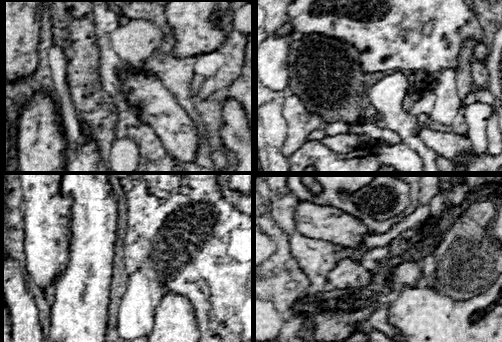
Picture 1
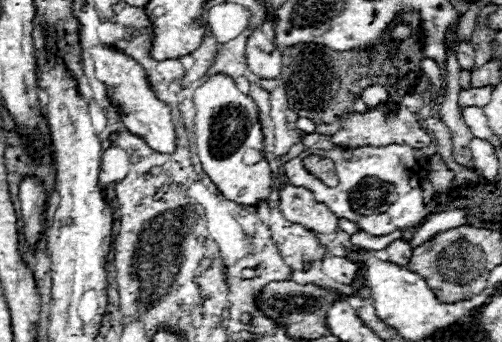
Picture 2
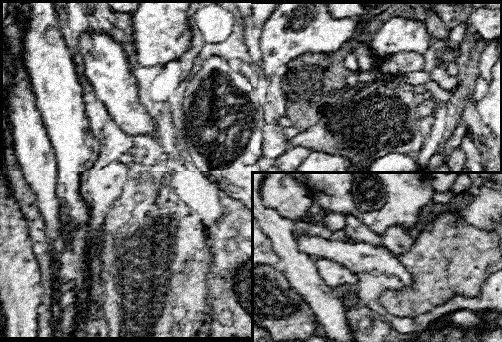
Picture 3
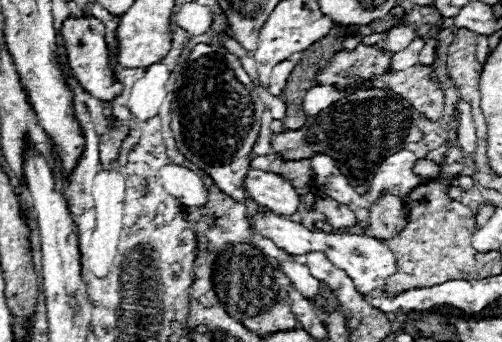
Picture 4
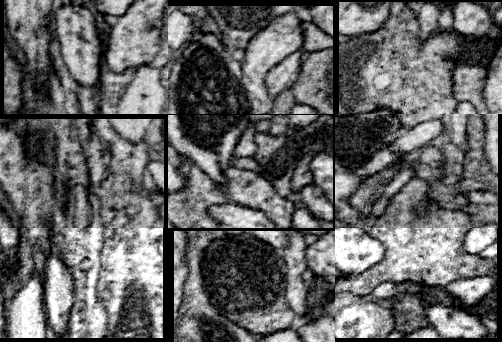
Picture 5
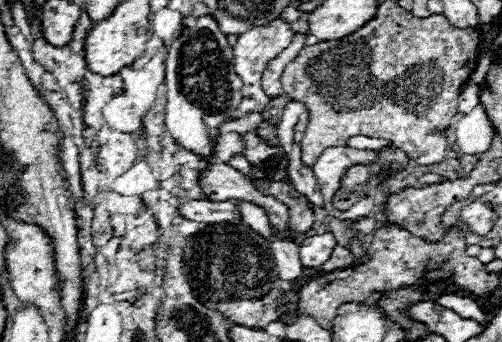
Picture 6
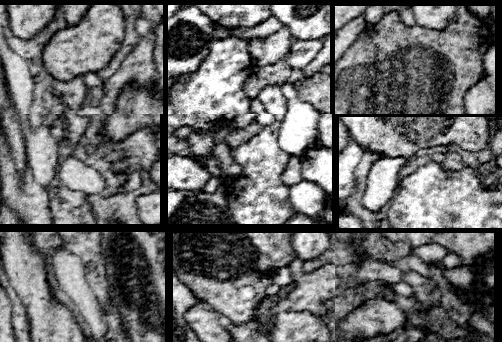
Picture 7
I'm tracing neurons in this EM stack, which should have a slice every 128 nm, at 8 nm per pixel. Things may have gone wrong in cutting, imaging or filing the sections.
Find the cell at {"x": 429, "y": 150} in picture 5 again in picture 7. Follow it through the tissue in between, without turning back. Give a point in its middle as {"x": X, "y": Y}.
{"x": 399, "y": 89}

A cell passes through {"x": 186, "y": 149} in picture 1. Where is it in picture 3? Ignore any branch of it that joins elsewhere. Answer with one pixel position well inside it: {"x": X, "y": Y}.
{"x": 107, "y": 67}

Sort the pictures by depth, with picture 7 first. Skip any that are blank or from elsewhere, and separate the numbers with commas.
7, 6, 5, 4, 3, 2, 1

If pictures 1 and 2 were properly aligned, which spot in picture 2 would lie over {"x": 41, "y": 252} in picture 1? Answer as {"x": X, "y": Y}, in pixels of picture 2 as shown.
{"x": 38, "y": 249}

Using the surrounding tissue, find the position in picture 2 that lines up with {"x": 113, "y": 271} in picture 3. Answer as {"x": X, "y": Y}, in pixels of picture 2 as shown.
{"x": 114, "y": 276}

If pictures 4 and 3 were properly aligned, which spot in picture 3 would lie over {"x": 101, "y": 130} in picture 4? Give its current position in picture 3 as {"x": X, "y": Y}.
{"x": 103, "y": 132}

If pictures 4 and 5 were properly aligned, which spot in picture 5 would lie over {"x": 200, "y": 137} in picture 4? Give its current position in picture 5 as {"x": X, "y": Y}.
{"x": 198, "y": 137}

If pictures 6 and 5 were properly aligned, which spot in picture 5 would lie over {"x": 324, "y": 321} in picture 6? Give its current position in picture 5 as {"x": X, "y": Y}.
{"x": 330, "y": 323}

